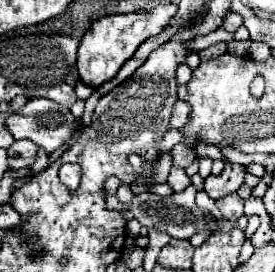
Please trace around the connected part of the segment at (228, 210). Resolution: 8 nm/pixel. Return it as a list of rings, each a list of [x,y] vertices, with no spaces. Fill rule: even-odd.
[[[236,193],[216,199],[216,207],[220,209],[222,219],[228,223],[234,223],[244,215],[244,199],[240,199]]]

